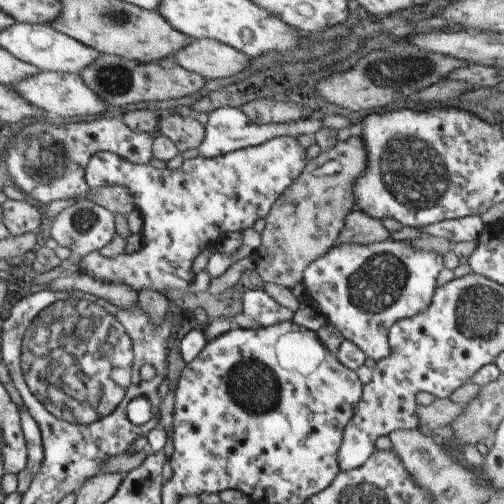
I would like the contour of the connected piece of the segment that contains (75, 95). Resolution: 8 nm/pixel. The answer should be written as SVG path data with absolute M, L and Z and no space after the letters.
M40 71L37 75L10 85L28 102L44 109L51 117L60 116L96 116L104 114L109 104L92 90L78 73L59 73L56 71Z

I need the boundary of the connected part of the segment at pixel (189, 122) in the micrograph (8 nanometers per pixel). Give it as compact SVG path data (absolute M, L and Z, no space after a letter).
M173 111L160 115L159 130L174 142L180 153L198 148L205 137L205 126L195 115L182 117Z

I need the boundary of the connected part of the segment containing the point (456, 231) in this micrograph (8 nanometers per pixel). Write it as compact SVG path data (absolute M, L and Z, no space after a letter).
M468 215L459 219L448 219L420 229L425 234L448 238L453 244L477 240L485 224L481 215Z

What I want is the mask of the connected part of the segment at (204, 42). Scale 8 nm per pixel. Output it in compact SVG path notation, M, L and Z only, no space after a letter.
M194 39L186 48L179 50L170 59L173 59L176 64L186 70L203 76L205 80L238 74L238 72L246 70L248 64L250 64L250 58L244 52L240 52L226 43L212 39Z

